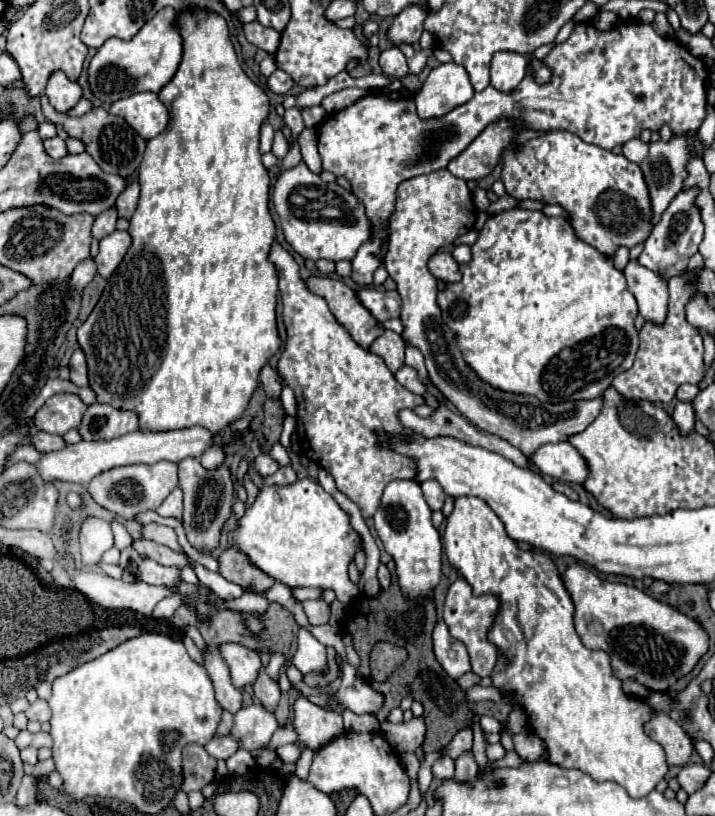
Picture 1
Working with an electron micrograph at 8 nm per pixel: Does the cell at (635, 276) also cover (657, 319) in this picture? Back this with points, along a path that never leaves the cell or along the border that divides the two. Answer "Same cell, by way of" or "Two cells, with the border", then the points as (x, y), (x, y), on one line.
Same cell, by way of (647, 287), (658, 311)

